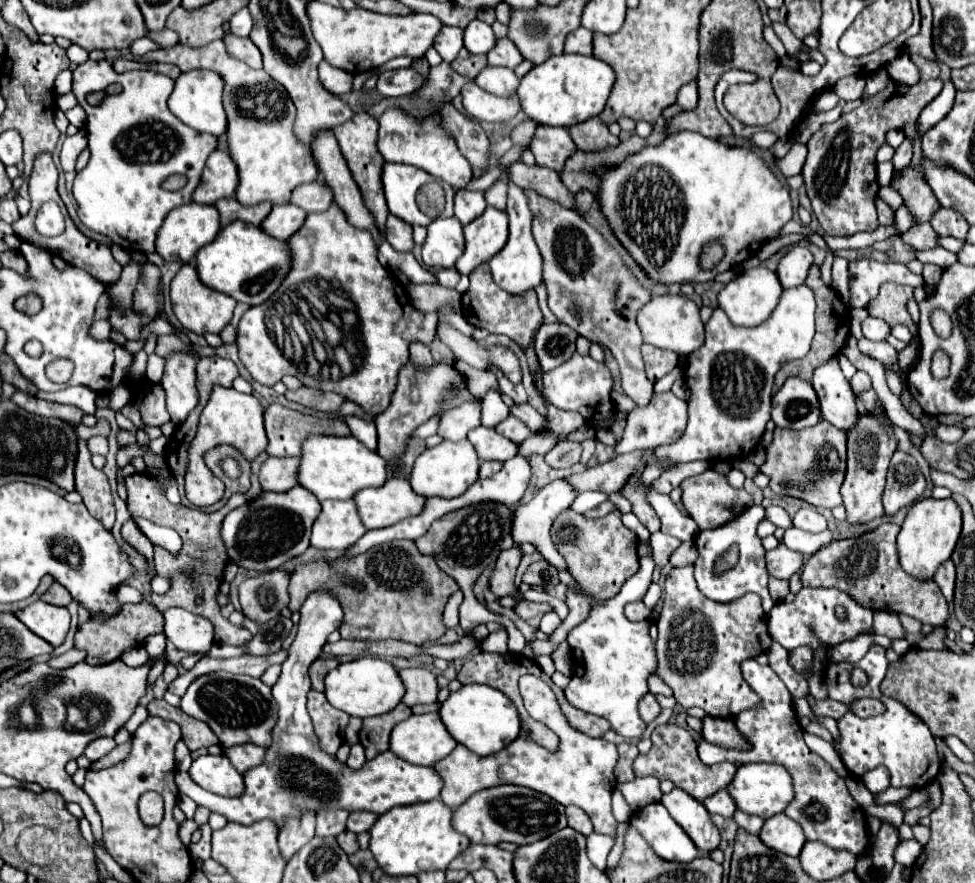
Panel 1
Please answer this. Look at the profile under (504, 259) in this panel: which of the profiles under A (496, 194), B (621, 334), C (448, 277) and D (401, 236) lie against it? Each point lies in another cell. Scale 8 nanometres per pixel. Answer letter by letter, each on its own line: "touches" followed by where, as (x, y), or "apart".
A: touches (507, 195)
B: touches (532, 234)
C: apart
D: apart

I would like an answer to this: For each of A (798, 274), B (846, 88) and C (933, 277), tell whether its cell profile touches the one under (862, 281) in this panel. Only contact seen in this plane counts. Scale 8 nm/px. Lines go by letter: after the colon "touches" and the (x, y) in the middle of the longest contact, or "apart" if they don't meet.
A: apart
B: apart
C: touches (923, 280)

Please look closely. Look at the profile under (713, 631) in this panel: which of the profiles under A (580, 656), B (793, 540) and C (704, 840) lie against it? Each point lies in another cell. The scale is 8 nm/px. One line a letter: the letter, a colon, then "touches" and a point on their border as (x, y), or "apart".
A: touches (655, 646)
B: apart
C: apart

